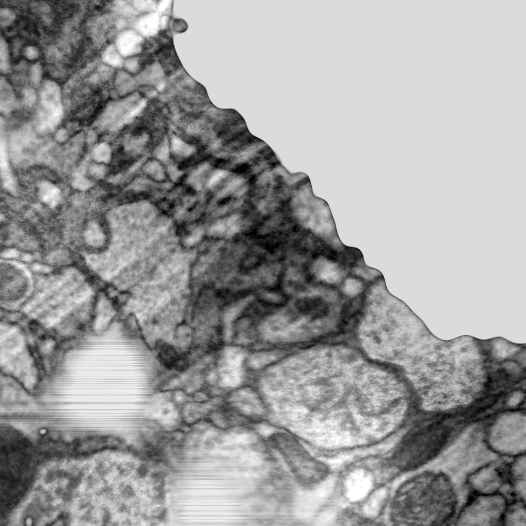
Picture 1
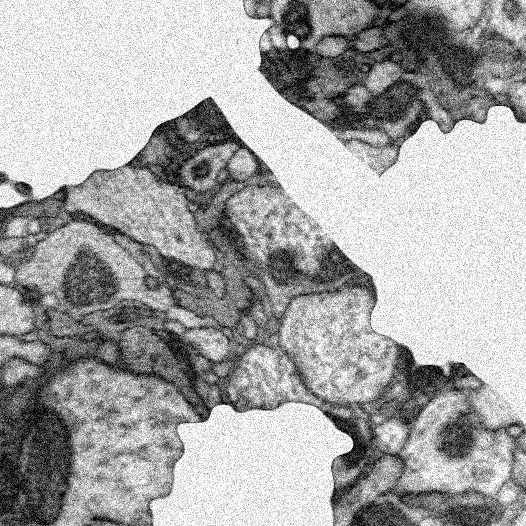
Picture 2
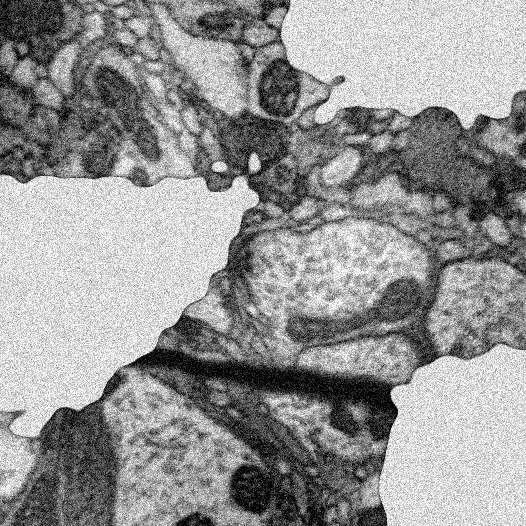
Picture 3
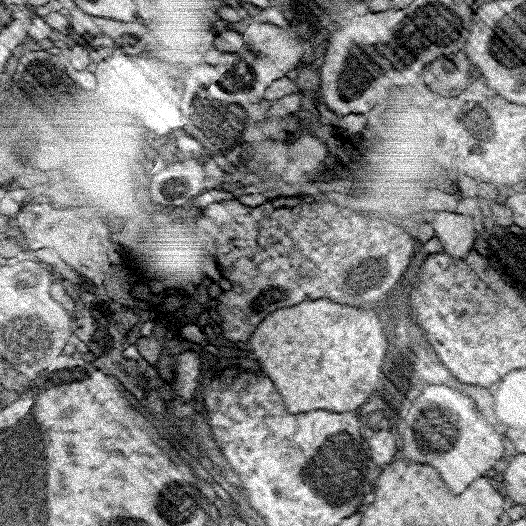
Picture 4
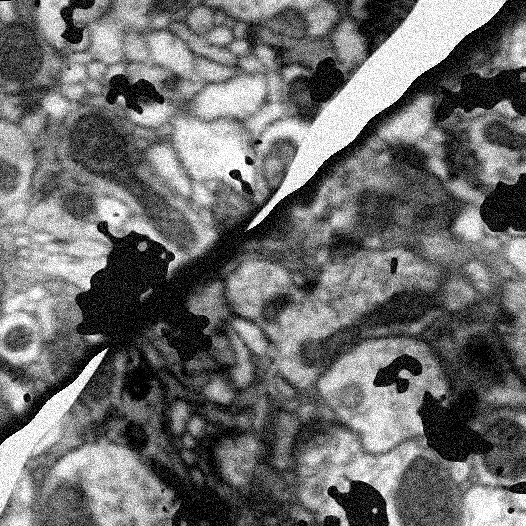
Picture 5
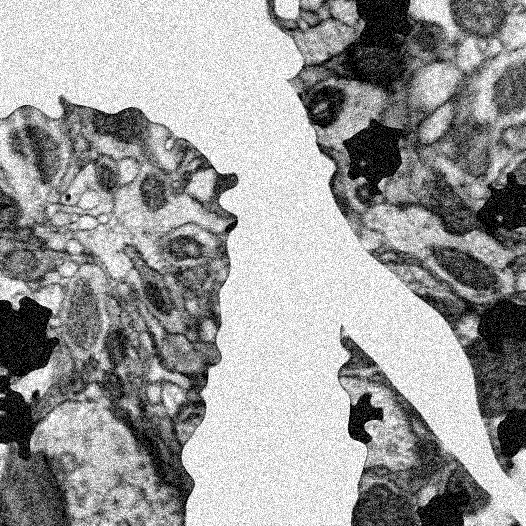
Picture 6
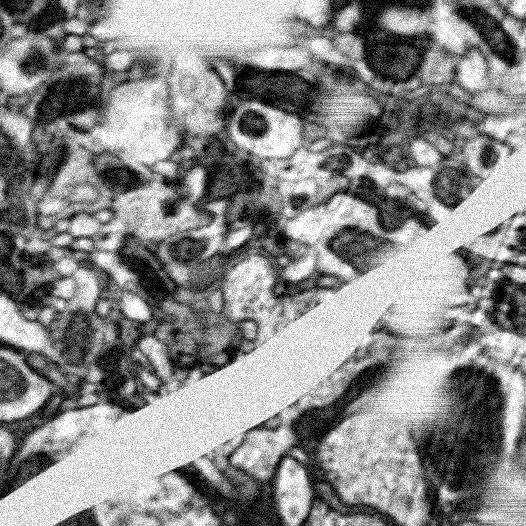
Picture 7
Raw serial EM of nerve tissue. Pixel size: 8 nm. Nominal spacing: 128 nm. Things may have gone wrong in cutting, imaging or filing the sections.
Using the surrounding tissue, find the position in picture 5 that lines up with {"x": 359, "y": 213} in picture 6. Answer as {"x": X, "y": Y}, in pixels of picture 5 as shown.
{"x": 298, "y": 239}

